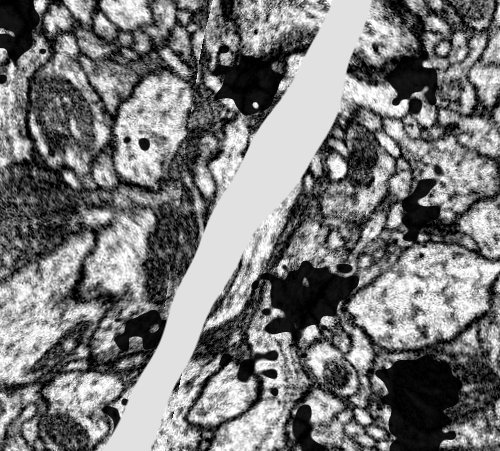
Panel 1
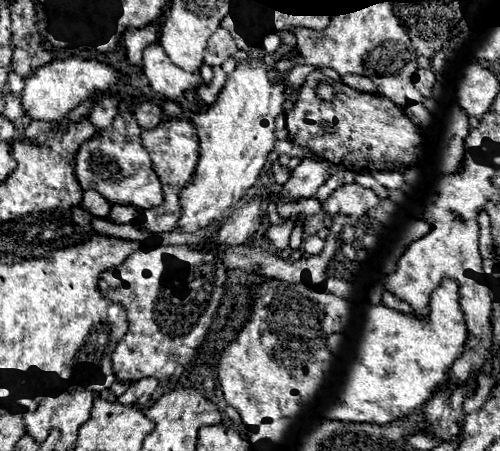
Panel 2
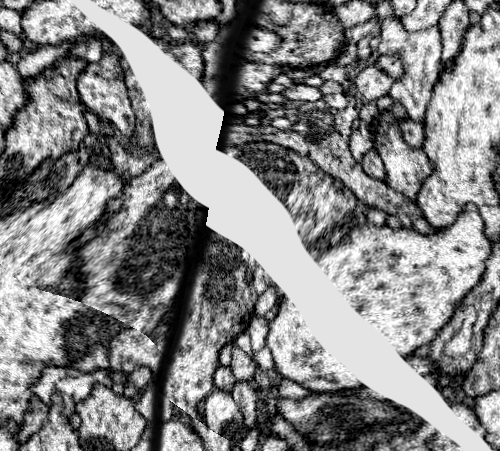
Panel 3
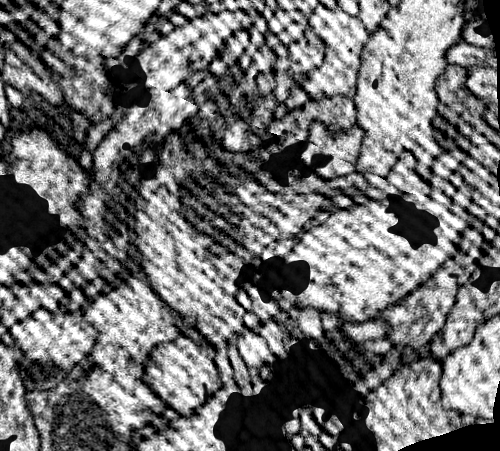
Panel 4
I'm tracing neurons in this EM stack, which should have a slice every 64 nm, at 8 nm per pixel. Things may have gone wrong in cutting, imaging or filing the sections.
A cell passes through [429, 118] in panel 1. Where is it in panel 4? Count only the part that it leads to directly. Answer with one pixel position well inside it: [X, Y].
[308, 55]

